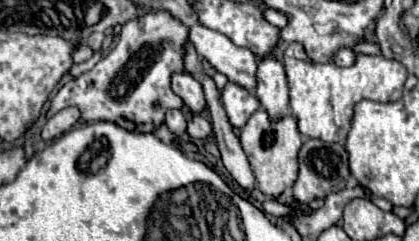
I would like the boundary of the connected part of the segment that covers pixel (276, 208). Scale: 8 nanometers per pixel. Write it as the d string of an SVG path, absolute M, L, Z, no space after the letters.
M278 200L264 202L264 204L262 204L262 208L264 208L264 212L266 212L266 214L272 214L272 216L286 216L286 214L290 214L290 206L280 204Z

